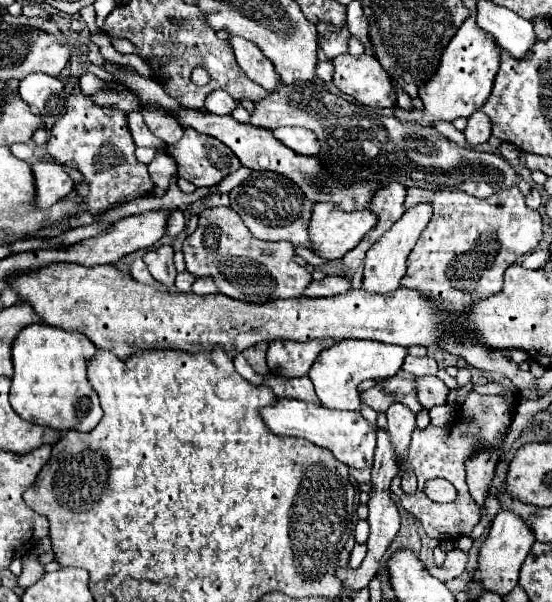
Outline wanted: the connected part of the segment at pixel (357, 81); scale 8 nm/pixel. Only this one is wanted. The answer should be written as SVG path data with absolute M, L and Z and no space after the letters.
M342 54L334 60L334 68L334 86L352 96L356 102L370 108L396 106L396 90L392 86L392 78L372 54L362 54L360 58Z

